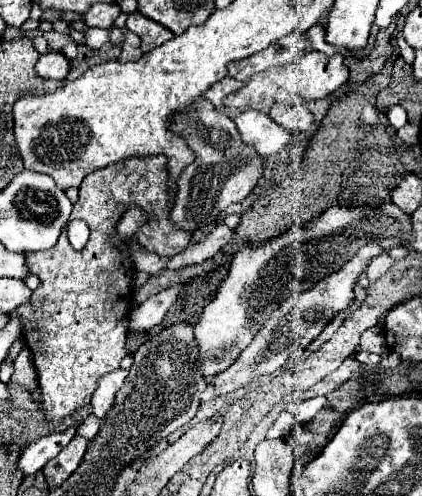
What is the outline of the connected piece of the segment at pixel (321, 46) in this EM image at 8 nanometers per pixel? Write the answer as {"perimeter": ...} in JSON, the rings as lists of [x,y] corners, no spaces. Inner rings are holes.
{"perimeter":[[[320,25],[310,27],[310,29],[306,31],[306,35],[308,35],[308,39],[310,39],[310,43],[312,43],[312,47],[314,47],[316,51],[322,51],[322,53],[326,53],[326,55],[346,53],[346,49],[342,49],[342,47],[332,47],[332,45],[328,45],[328,43],[324,41],[324,27],[320,27]]]}

